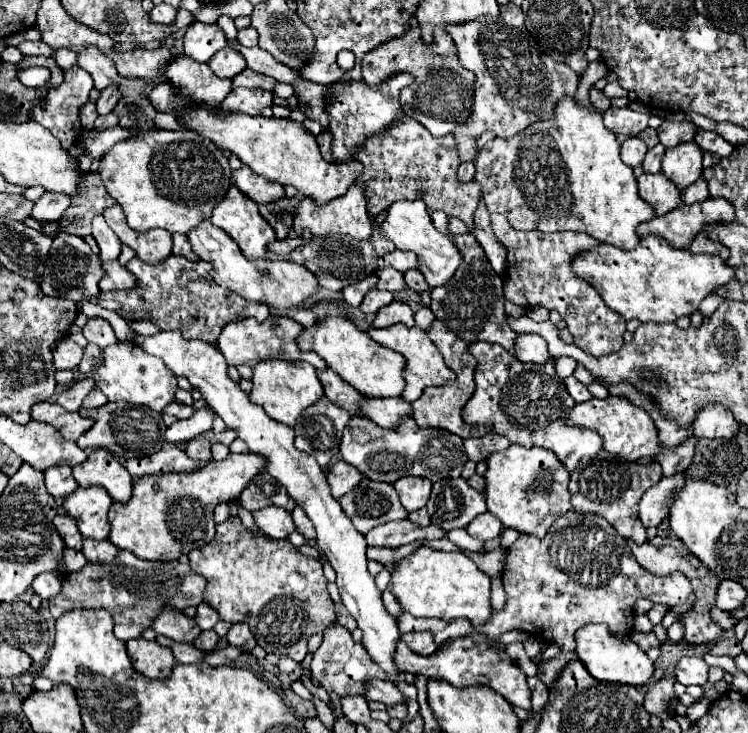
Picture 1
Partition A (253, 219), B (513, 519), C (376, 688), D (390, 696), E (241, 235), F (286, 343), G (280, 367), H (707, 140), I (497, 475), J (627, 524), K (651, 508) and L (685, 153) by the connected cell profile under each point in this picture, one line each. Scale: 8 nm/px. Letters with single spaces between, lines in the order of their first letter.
A E
B I
C D
F
G
H
J
K
L

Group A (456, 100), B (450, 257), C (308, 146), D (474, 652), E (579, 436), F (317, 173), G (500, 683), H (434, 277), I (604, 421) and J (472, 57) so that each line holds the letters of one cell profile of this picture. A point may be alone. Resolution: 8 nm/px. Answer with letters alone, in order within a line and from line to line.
A
B H
C F
D G
E
I
J

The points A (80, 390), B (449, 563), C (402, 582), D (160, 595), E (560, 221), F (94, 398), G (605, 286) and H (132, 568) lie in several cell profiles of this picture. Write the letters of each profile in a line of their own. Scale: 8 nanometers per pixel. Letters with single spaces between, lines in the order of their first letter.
A
B C
D H
E
F
G

